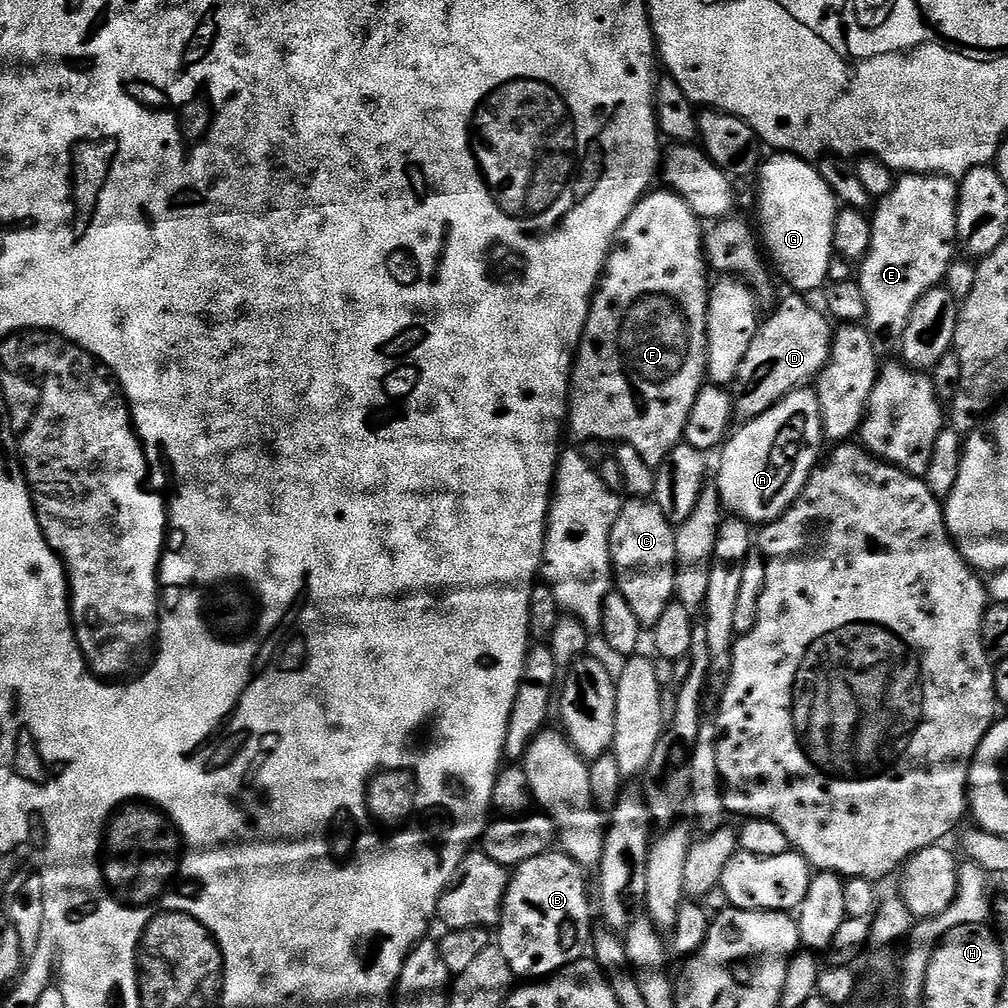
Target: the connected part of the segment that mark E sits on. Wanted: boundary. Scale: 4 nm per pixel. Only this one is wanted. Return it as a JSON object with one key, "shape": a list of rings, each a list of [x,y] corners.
{"shape":[[[904,174],[899,177],[890,194],[879,197],[871,213],[872,233],[870,250],[858,264],[858,279],[862,286],[862,298],[866,302],[864,320],[877,357],[888,358],[904,341],[906,326],[910,326],[910,314],[914,306],[931,288],[941,287],[944,275],[958,256],[958,184],[951,176],[931,174]]]}

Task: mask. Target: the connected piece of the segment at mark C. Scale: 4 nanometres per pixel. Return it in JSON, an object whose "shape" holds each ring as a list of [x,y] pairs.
{"shape":[[[632,498],[621,503],[620,513],[610,534],[610,554],[614,584],[626,598],[626,603],[634,610],[642,626],[651,626],[662,618],[662,610],[673,603],[676,594],[676,528],[662,514],[662,510],[651,499]]]}

